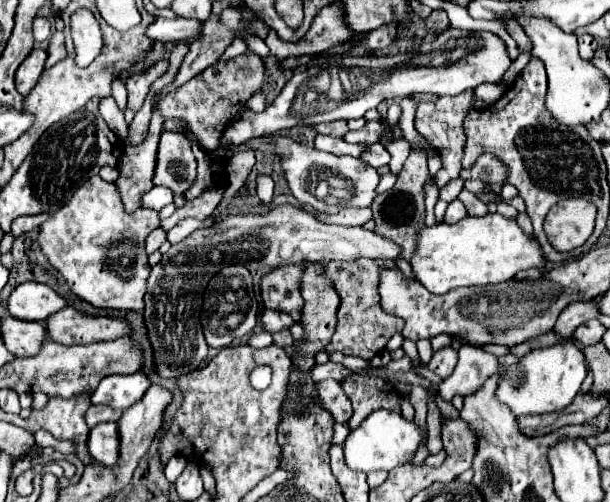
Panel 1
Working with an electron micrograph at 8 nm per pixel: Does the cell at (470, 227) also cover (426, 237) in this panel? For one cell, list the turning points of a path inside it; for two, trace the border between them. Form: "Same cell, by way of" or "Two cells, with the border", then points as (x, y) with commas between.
Same cell, by way of (450, 240)

